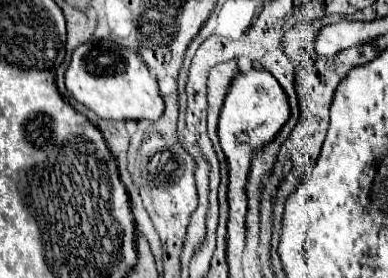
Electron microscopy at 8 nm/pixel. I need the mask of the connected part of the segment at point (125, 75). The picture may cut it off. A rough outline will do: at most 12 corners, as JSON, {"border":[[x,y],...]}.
{"border":[[85,42],[65,86],[107,120],[155,120],[163,98],[131,48]]}

